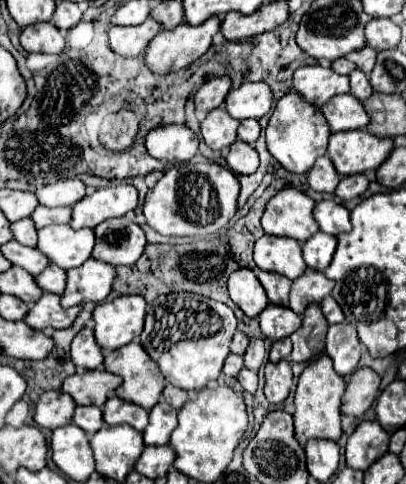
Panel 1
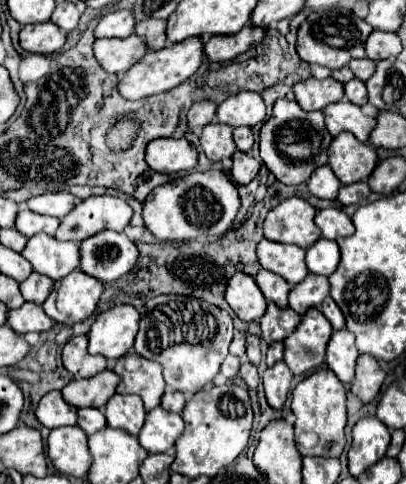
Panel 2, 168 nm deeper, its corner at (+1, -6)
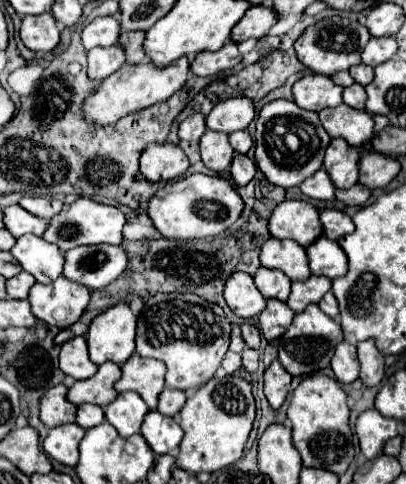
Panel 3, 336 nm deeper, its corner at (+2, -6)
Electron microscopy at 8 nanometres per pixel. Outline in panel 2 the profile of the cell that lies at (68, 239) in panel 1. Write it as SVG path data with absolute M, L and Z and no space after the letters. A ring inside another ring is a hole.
M45 232L29 238L21 254L31 262L35 272L47 274L53 280L61 280L63 276L69 276L69 272L77 270L81 262L79 244L61 242Z

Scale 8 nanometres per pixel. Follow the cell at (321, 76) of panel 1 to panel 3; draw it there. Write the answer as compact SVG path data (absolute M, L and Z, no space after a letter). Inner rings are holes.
M308 74L294 84L294 102L304 110L320 112L342 104L342 88L336 86L328 76Z

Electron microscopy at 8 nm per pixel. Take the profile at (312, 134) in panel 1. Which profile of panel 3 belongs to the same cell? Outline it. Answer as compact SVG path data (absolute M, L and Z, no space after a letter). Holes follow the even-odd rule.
M274 100L262 106L256 120L256 164L270 184L280 188L292 188L302 184L308 176L318 172L324 162L324 150L330 144L330 136L316 112L302 110L296 102Z

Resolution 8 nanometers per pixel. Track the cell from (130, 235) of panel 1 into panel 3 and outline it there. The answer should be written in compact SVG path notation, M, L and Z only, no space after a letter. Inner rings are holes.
M96 244L78 246L64 254L64 276L90 290L98 290L114 282L128 264L128 256L120 246Z

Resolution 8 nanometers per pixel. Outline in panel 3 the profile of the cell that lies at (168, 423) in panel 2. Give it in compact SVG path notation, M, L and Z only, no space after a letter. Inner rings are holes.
M158 410L148 412L144 418L142 436L146 438L146 442L152 450L162 450L162 452L154 452L154 454L174 452L182 440L182 434L184 432L182 432L180 424L174 418L160 414Z

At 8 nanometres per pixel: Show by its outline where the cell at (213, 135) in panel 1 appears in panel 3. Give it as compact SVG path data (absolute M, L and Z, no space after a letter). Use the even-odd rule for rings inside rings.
M208 130L200 138L200 152L202 152L202 162L206 164L206 168L214 172L224 172L234 158L234 150L228 142L228 134L224 132Z

